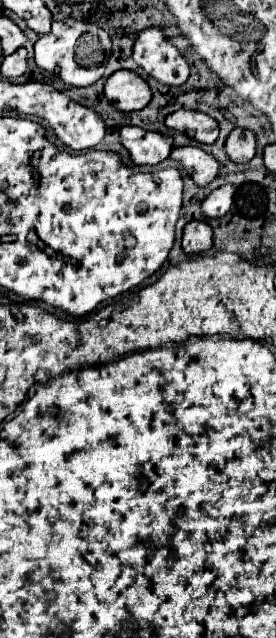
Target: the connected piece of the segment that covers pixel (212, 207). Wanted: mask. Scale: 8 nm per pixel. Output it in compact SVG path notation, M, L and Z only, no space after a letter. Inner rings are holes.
M231 184L219 186L217 190L213 190L213 192L203 200L203 204L201 204L203 214L205 214L207 218L221 218L221 216L225 216L225 214L229 212L231 204L233 204L233 194L235 194L235 190L233 190Z

